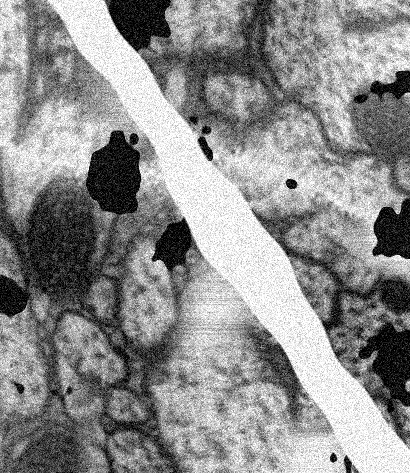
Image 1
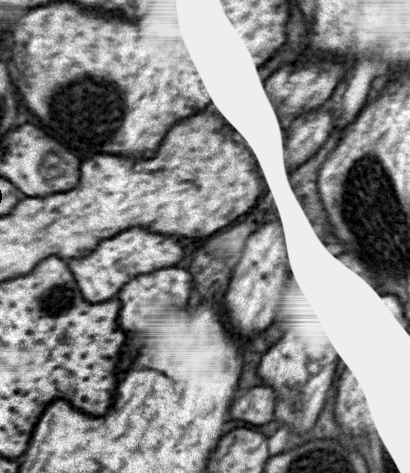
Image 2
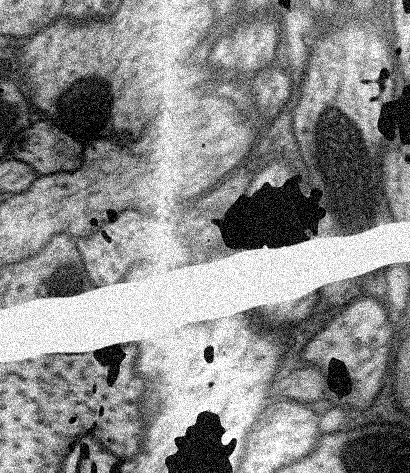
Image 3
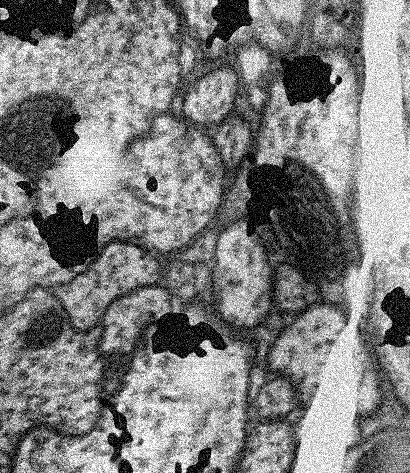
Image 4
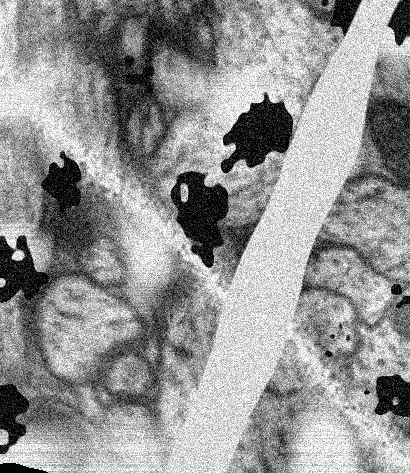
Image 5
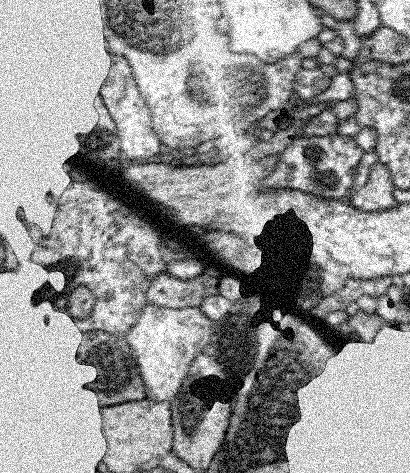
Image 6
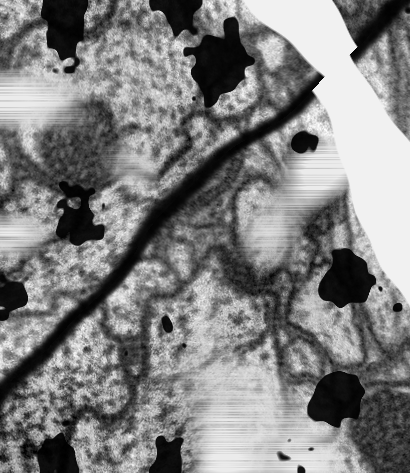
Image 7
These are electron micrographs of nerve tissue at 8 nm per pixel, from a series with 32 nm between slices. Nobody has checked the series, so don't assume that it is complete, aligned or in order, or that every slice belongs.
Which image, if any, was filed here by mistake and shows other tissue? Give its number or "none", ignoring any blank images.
6

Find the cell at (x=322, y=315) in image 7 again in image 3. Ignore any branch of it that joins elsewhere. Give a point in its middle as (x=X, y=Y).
(x=353, y=349)

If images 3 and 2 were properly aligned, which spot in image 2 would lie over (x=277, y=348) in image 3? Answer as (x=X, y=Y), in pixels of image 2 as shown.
(x=241, y=357)

